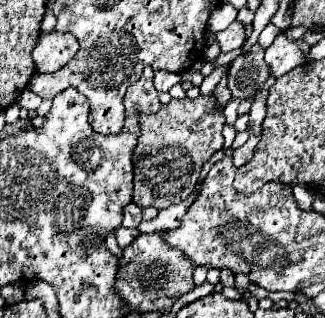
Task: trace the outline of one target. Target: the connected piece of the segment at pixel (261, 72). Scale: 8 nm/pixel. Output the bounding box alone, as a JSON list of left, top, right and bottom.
[229,44,269,98]

